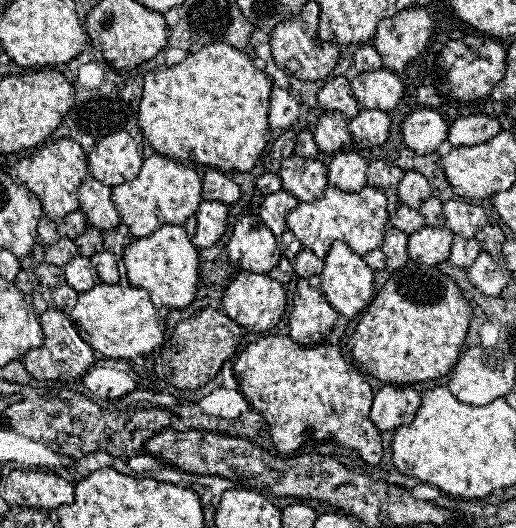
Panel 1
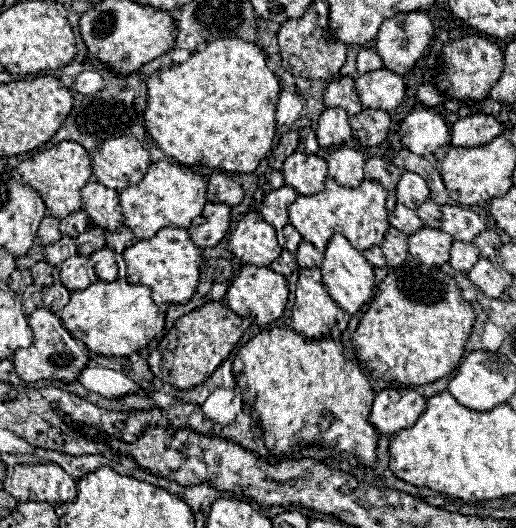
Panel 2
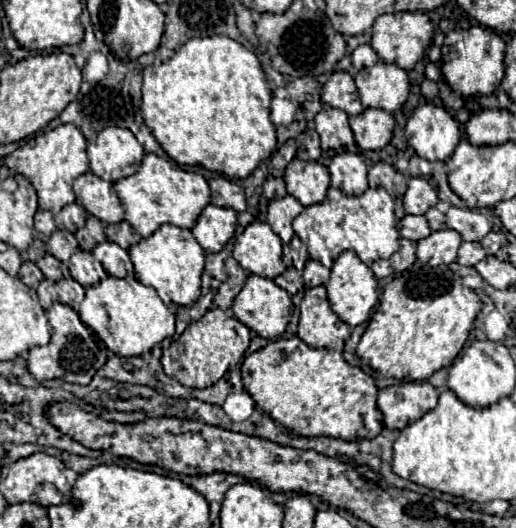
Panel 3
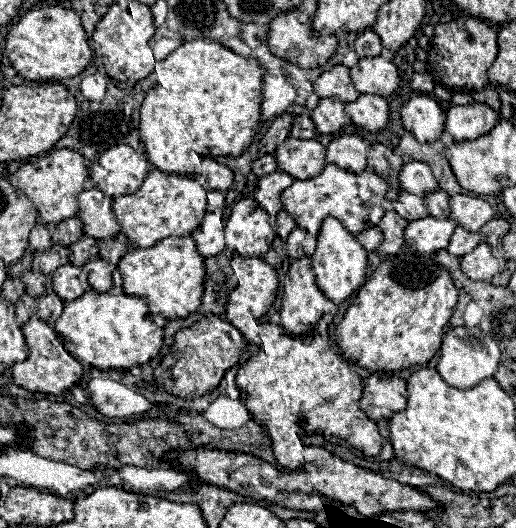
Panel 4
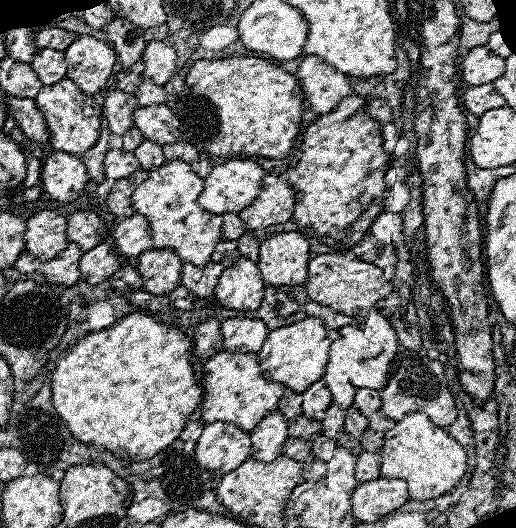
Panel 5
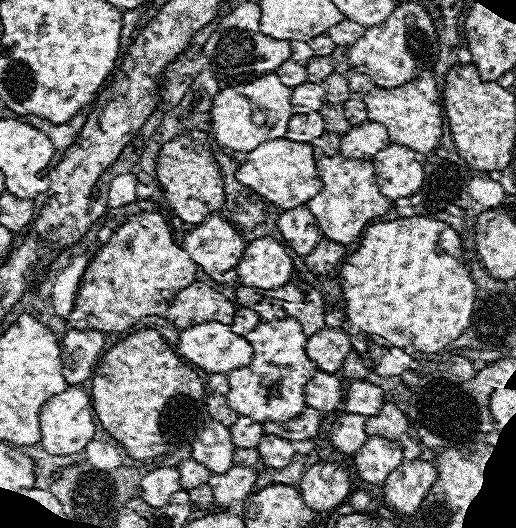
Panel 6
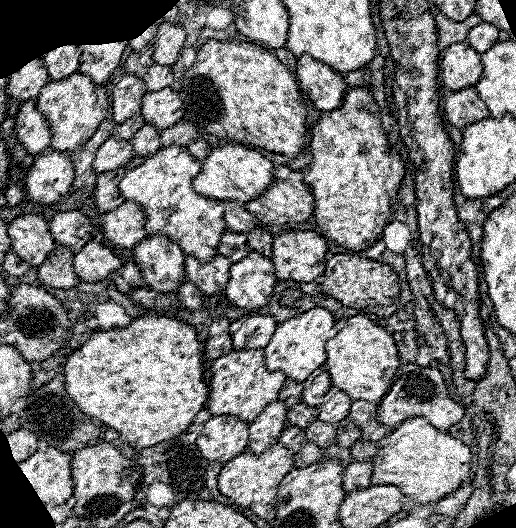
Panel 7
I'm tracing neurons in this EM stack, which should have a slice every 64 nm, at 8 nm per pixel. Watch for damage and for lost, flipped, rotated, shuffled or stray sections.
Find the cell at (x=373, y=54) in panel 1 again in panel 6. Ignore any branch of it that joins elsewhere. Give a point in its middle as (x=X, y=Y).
(x=409, y=450)

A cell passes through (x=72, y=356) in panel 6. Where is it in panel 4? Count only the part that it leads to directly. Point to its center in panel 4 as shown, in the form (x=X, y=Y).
(x=384, y=395)

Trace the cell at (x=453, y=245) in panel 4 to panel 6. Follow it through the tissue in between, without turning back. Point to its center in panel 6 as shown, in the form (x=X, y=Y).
(x=192, y=474)

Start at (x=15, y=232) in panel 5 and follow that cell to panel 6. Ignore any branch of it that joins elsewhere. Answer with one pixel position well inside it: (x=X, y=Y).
(x=406, y=485)

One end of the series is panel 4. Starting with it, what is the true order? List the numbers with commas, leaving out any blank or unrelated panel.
4, 1, 2, 7, 3, 5, 6

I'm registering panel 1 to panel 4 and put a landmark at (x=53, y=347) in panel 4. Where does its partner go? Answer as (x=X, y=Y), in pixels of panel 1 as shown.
(x=67, y=336)

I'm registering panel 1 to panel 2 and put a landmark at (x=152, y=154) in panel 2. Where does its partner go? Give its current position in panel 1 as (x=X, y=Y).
(x=147, y=151)

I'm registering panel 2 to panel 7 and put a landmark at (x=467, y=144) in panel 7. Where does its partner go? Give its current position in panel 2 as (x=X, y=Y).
(x=259, y=518)

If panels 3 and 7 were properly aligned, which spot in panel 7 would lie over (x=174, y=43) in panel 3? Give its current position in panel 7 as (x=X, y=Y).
(x=96, y=429)

